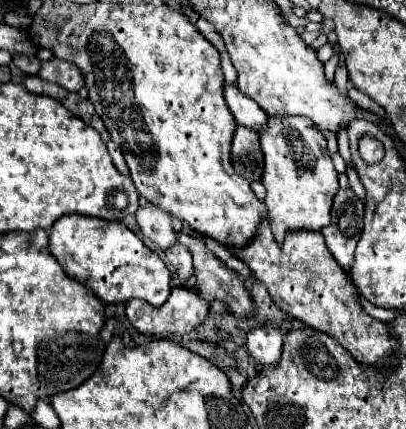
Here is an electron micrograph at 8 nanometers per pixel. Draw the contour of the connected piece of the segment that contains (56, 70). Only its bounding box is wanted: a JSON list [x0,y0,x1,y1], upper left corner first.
[38,57,84,93]

